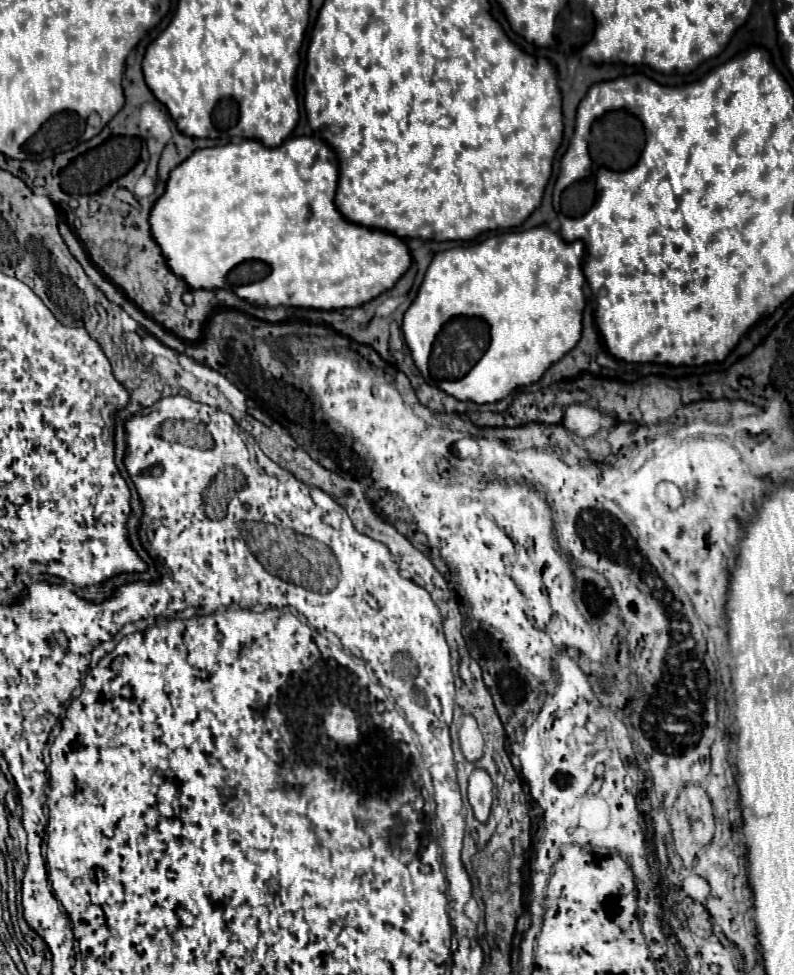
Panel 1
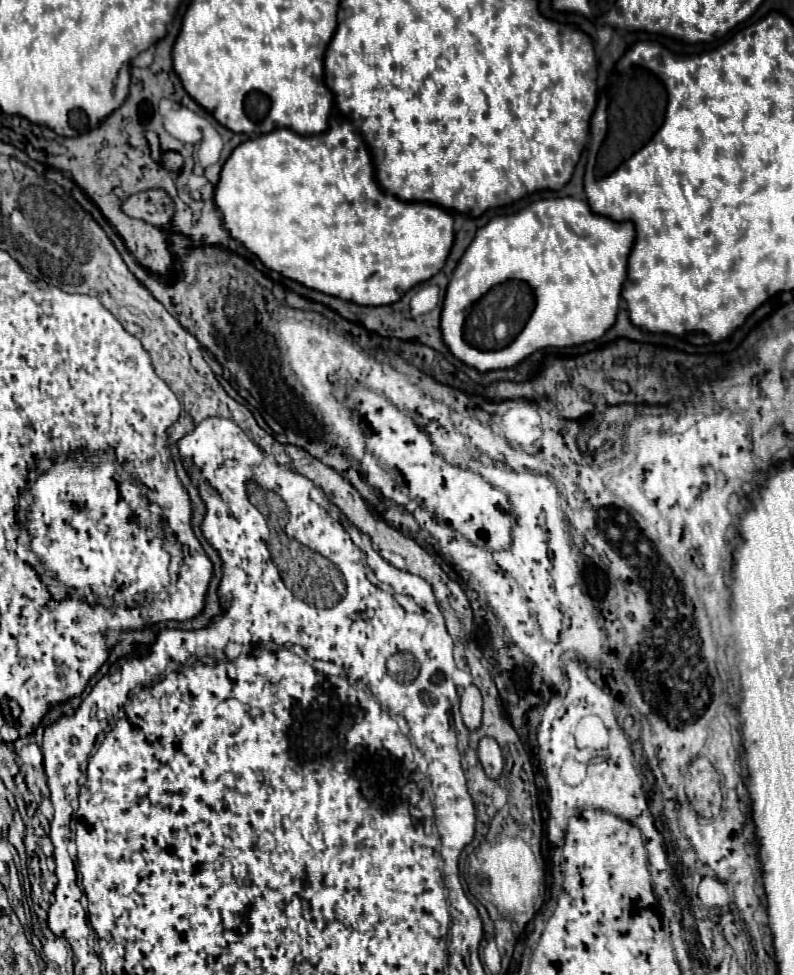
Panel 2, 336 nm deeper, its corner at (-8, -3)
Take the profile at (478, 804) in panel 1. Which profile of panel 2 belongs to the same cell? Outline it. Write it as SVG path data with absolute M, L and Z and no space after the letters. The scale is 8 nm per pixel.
M483 738L479 742L479 762L491 780L499 780L503 776L503 754L493 738Z

